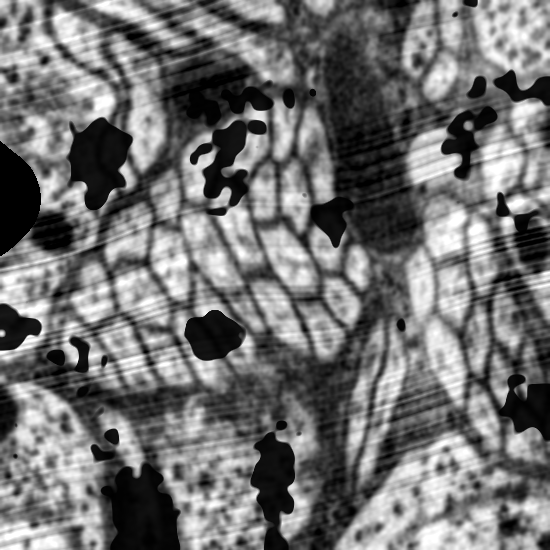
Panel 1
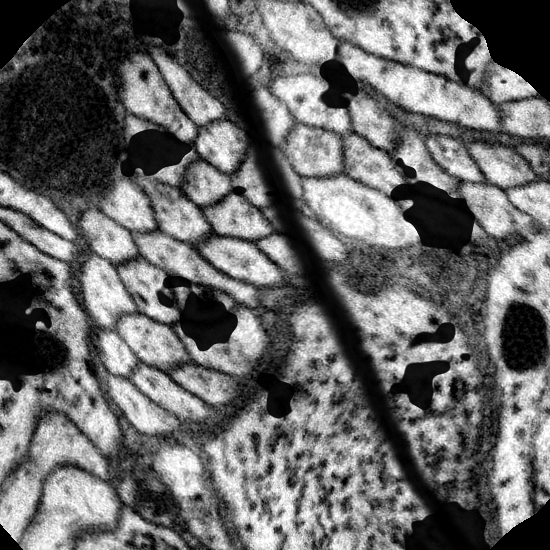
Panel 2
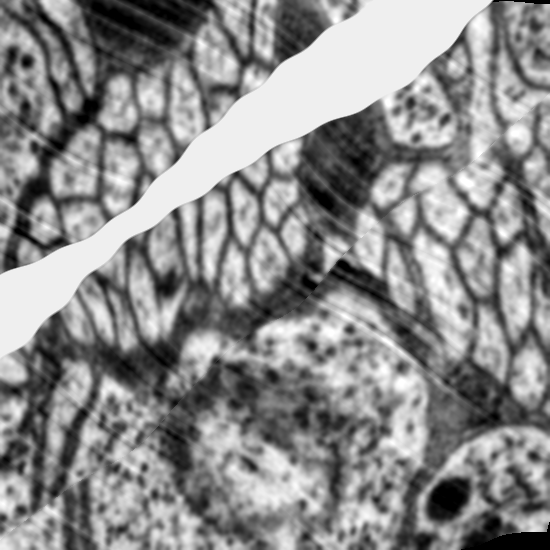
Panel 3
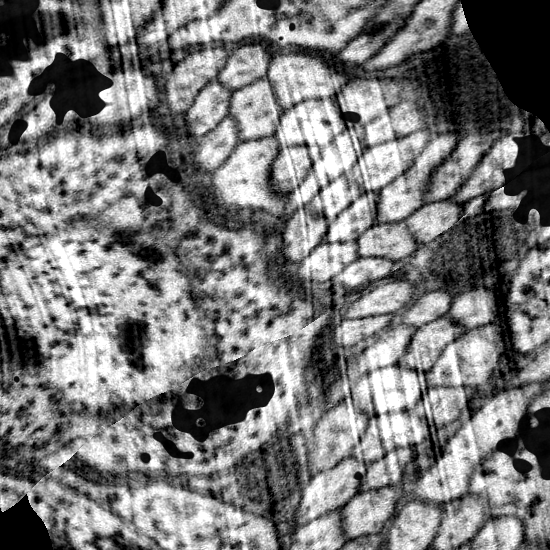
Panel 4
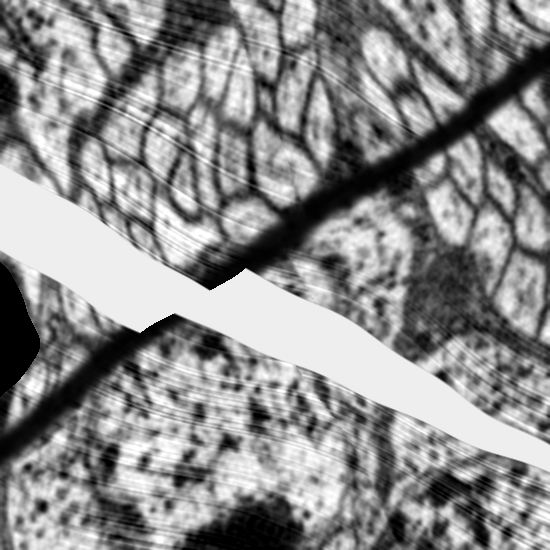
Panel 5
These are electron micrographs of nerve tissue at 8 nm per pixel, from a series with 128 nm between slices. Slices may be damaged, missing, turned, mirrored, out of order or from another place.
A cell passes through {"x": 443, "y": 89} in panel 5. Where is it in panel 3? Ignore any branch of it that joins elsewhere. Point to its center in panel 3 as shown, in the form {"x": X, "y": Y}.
{"x": 479, "y": 170}

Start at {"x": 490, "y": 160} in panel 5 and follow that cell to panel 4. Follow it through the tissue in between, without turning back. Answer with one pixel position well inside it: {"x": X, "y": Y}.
{"x": 388, "y": 472}

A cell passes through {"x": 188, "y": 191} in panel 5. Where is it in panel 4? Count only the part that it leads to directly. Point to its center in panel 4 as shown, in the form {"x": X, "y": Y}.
{"x": 292, "y": 164}

